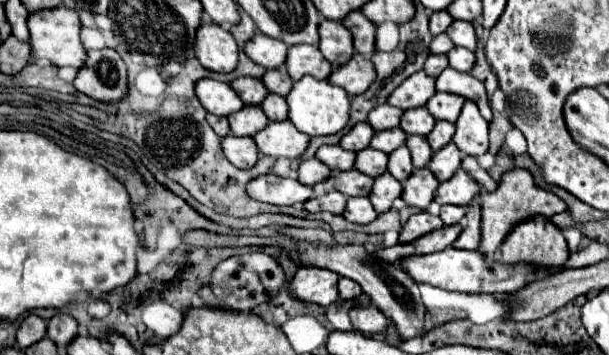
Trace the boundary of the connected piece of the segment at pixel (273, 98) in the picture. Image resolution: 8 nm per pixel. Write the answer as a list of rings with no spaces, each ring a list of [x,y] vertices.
[[[273,93],[267,95],[267,99],[261,105],[261,109],[265,111],[265,115],[269,115],[271,121],[283,121],[289,115],[289,107],[287,107],[285,99],[281,99],[279,95],[273,95]]]

